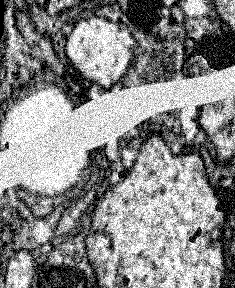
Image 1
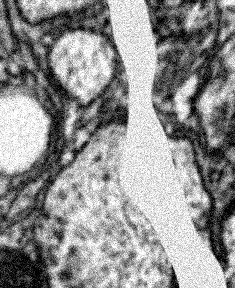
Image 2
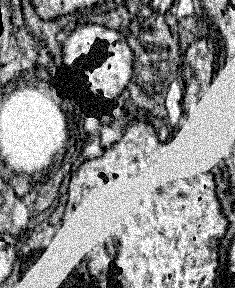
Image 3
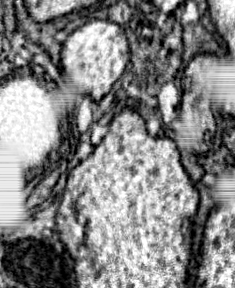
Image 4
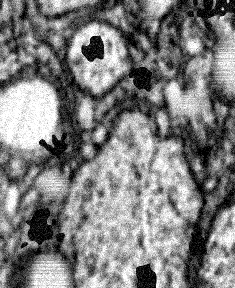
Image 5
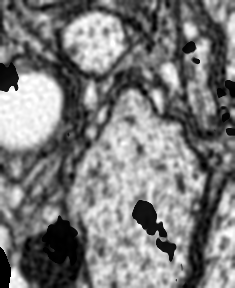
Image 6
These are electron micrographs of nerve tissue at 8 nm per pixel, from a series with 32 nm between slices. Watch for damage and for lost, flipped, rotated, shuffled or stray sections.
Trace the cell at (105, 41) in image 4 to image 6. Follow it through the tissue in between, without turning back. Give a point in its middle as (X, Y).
(96, 41)

